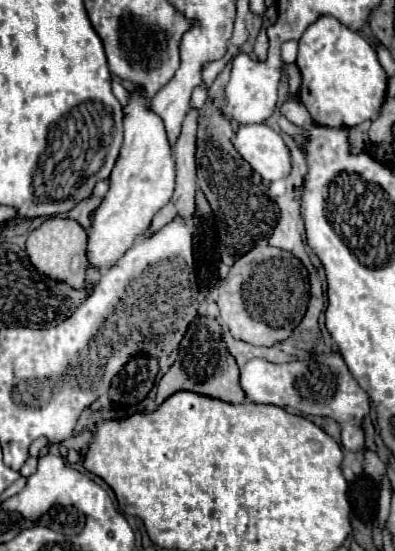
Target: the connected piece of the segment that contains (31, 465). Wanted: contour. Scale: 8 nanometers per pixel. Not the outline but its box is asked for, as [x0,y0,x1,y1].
[19,448,48,478]

